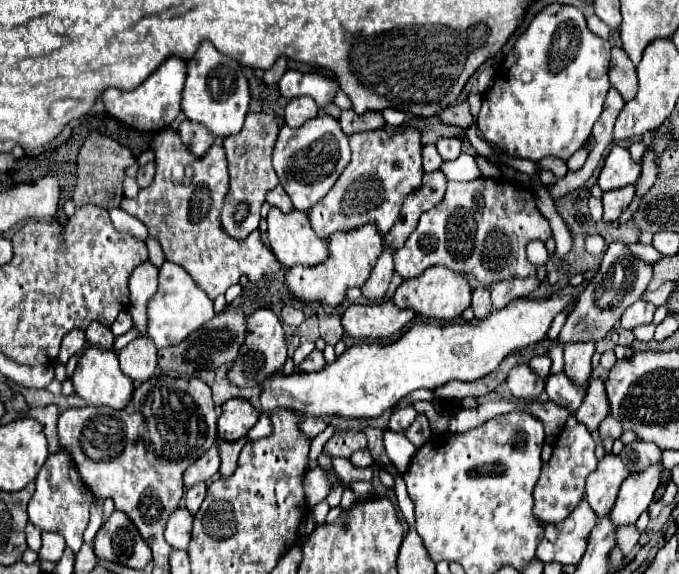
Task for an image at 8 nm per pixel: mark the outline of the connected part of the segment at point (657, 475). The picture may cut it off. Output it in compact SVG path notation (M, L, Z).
M661 463L659 467L651 467L651 471L643 471L639 475L631 475L623 481L619 497L615 501L609 519L615 527L635 525L639 515L647 511L653 501L653 493L661 483Z

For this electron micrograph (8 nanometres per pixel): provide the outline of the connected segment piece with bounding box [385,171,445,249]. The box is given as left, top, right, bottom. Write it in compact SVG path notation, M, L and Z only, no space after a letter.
M441 171L425 173L423 187L419 187L419 191L413 191L407 197L407 203L403 203L399 221L387 233L385 245L387 247L395 247L395 249L403 247L407 237L415 231L421 213L425 213L431 207L435 207L443 199L443 191L445 191L445 175Z

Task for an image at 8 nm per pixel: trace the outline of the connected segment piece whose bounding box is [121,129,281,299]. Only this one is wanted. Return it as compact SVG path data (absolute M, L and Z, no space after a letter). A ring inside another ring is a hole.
M165 129L151 141L151 149L155 151L155 159L157 159L155 179L149 187L141 189L135 199L125 197L121 203L121 209L125 209L127 213L147 223L149 235L161 243L165 259L181 265L211 299L223 295L231 285L239 283L241 275L247 275L249 281L259 287L269 283L281 271L281 263L263 243L261 233L253 231L247 239L233 239L227 235L227 231L223 231L225 227L221 225L219 217L229 191L229 173L227 173L227 159L225 159L223 145L213 143L203 157L193 157L191 163L187 163L187 147L183 147L177 131Z

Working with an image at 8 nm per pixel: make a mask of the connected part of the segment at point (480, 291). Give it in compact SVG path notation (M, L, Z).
M485 287L473 289L471 309L475 311L475 319L483 319L483 313L493 311L493 305L491 305L491 299L489 299L489 289L485 289Z

